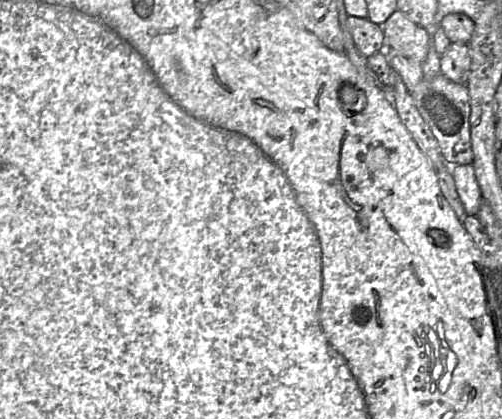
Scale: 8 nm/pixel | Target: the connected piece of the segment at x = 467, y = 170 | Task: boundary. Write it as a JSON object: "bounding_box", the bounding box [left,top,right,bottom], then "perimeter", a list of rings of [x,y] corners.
{"bounding_box":[451,164,483,216],"perimeter":[[[472,164],[452,166],[451,175],[464,210],[476,216],[483,201]]]}

